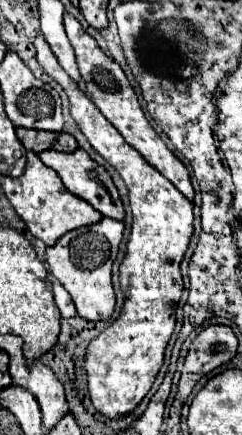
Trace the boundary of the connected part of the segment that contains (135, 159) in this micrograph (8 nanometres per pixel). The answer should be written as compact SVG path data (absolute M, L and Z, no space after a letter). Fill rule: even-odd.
M42 35L36 37L34 47L38 51L38 63L42 69L56 79L70 99L70 113L78 123L80 131L86 135L96 153L100 153L124 179L128 187L130 207L132 207L132 231L126 245L126 255L120 265L120 285L124 291L124 305L120 317L112 321L86 351L86 379L90 399L98 413L108 419L120 419L136 409L136 405L150 391L162 361L168 339L176 323L176 303L182 295L182 275L180 261L188 249L194 233L192 203L156 169L152 169L146 159L132 149L122 135L104 119L96 105L86 97L86 93L68 77L68 73L56 61L52 49Z

